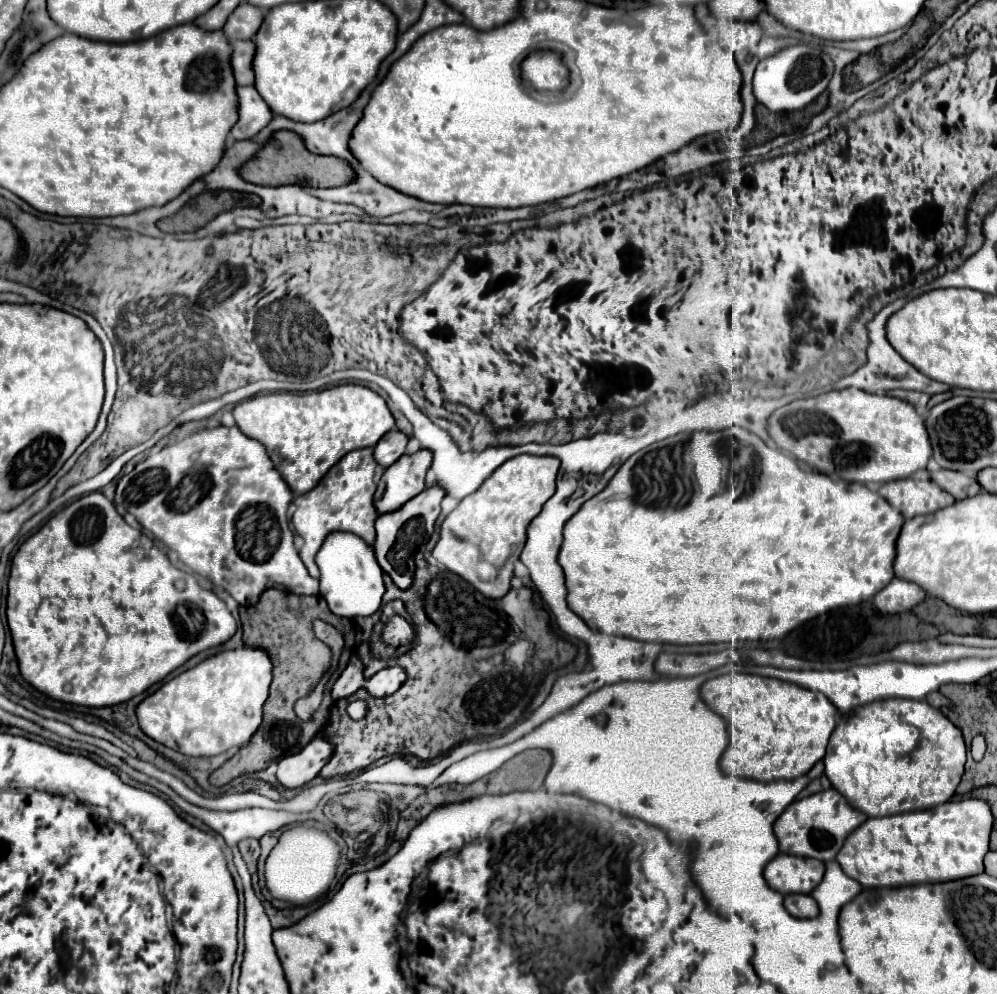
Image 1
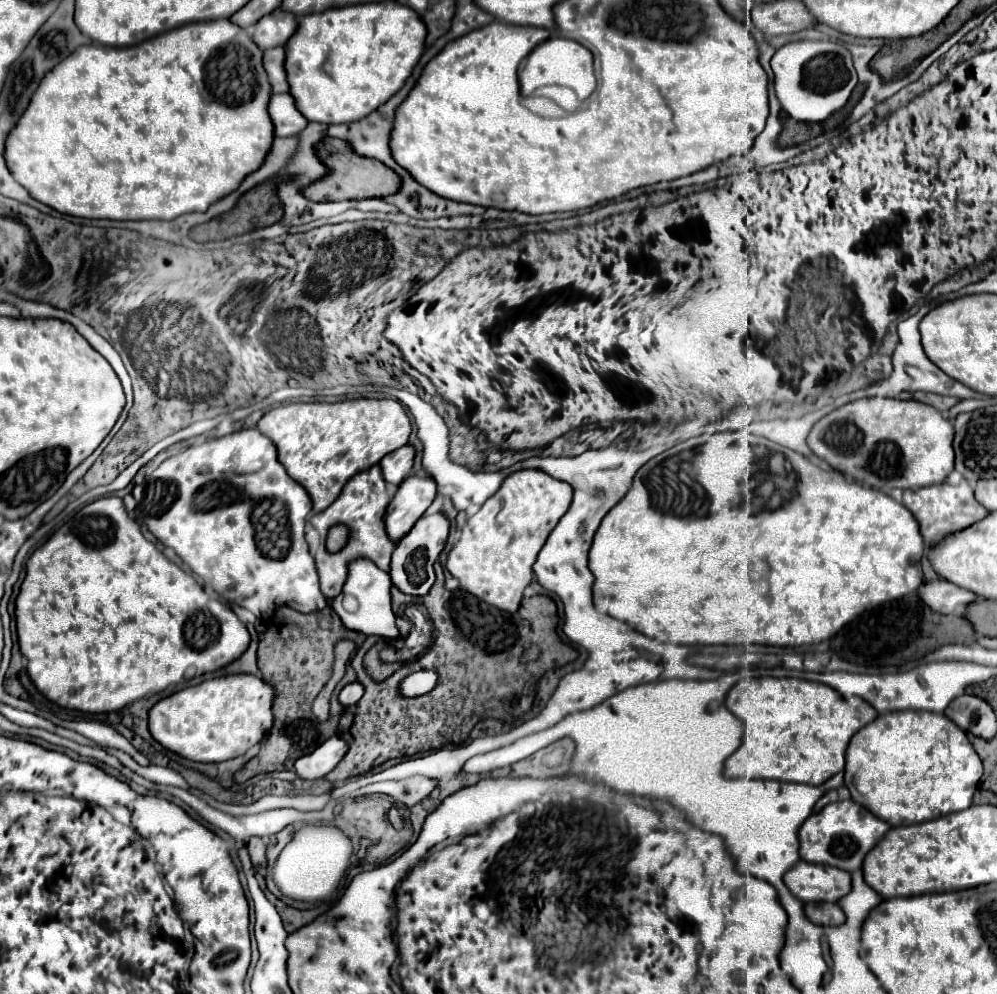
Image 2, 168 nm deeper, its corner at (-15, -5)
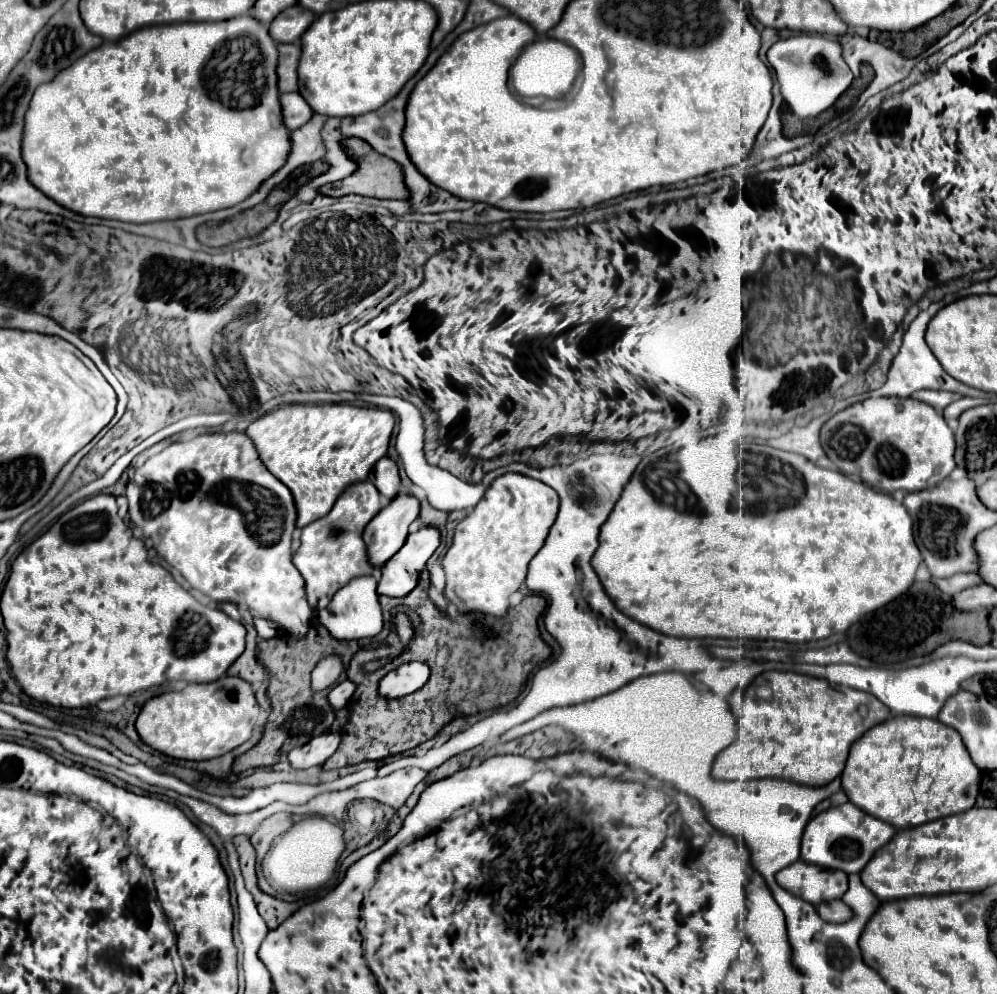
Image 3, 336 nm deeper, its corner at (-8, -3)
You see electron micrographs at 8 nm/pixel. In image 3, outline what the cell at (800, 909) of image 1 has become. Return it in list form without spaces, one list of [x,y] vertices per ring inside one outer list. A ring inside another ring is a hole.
[[[842,901],[820,903],[820,905],[816,905],[816,911],[828,923],[840,923],[840,921],[848,921],[852,917],[852,911]]]

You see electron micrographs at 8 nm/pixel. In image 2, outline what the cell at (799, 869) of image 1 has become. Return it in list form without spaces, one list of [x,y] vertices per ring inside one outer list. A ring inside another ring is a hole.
[[[807,861],[793,865],[785,873],[783,881],[789,891],[803,903],[835,903],[851,891],[851,875],[847,871]]]

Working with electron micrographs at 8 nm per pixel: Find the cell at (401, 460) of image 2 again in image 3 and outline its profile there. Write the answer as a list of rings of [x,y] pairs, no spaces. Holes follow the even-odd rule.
[[[384,455],[376,465],[374,465],[374,485],[376,489],[386,495],[388,499],[394,499],[400,491],[400,475],[398,475],[398,465],[394,459]]]

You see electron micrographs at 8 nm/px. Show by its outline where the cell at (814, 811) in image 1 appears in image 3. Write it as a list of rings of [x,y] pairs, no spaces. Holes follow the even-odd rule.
[[[844,803],[838,807],[830,807],[828,811],[818,813],[812,817],[802,835],[802,849],[800,849],[800,859],[806,863],[814,863],[820,867],[828,869],[840,869],[844,873],[860,873],[864,865],[870,861],[870,857],[892,839],[896,829],[880,821],[862,809],[858,809],[852,803]]]

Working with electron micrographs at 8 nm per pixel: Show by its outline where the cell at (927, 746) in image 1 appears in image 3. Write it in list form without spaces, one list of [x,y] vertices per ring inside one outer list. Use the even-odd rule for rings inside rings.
[[[908,715],[878,723],[860,739],[856,739],[850,747],[846,767],[842,771],[842,789],[846,791],[848,799],[862,811],[868,811],[868,815],[876,815],[876,819],[884,819],[896,829],[916,827],[960,811],[968,811],[976,801],[978,781],[980,769],[970,759],[970,753],[966,751],[958,731],[946,727],[938,719]]]

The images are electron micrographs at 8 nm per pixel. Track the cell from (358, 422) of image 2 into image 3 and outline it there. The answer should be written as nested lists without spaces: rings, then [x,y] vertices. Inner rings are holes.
[[[288,403],[252,421],[246,435],[254,441],[268,471],[294,495],[298,527],[324,517],[338,495],[356,481],[366,481],[374,463],[386,455],[396,425],[394,413],[382,407],[342,403]]]

